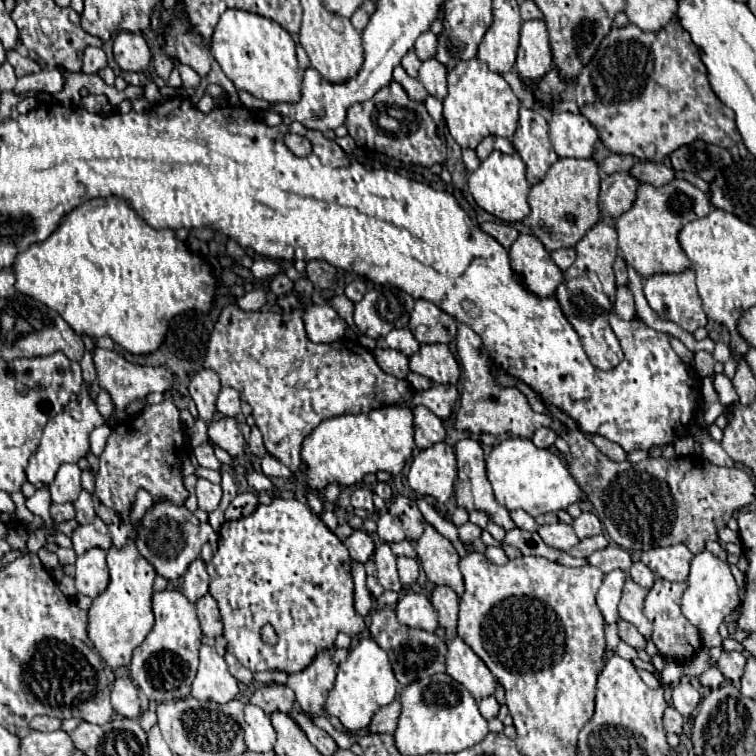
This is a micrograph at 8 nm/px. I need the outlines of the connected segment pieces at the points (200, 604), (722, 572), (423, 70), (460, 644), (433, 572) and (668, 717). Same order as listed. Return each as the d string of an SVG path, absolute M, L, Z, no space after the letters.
M204 595L202 599L196 601L196 609L198 609L198 619L200 619L202 633L206 637L218 637L218 635L222 635L220 611L216 607L214 597L212 595Z
M706 549L702 553L694 555L690 575L688 575L688 589L682 595L682 613L690 623L694 623L700 629L704 647L722 645L723 638L718 632L718 625L724 621L724 617L732 609L738 607L738 603L740 603L740 593L738 593L738 585L736 585L736 579L732 575L728 563L718 559L714 553L706 551Z
M430 57L430 59L422 61L418 81L426 87L426 91L432 97L444 99L444 95L446 95L446 67L442 67L442 63L438 63L438 59Z
M454 637L448 643L446 673L458 683L462 683L474 695L476 701L494 695L494 687L496 687L494 675L484 665L484 661L458 637Z
M432 525L424 527L424 533L418 541L412 543L426 577L436 585L450 585L458 595L462 595L462 573L458 569L458 553L452 543L440 535Z
M668 707L664 711L664 729L666 731L672 731L676 735L682 733L682 715L674 707Z

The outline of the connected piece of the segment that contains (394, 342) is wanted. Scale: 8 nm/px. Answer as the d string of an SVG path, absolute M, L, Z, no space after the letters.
M394 329L386 337L378 339L378 347L394 349L394 351L400 351L406 357L410 357L410 355L414 355L418 351L420 345L418 345L418 341L414 339L414 335L408 329Z

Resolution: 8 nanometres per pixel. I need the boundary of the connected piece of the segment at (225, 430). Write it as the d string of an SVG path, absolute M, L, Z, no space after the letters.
M226 417L208 426L208 436L212 443L216 443L220 449L230 453L230 457L240 459L246 453L244 437L236 425L235 417Z

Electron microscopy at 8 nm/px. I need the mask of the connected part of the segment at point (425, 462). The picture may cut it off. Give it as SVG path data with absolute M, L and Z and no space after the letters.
M436 443L414 455L408 483L418 495L430 495L438 503L446 503L454 491L456 455L448 443Z

